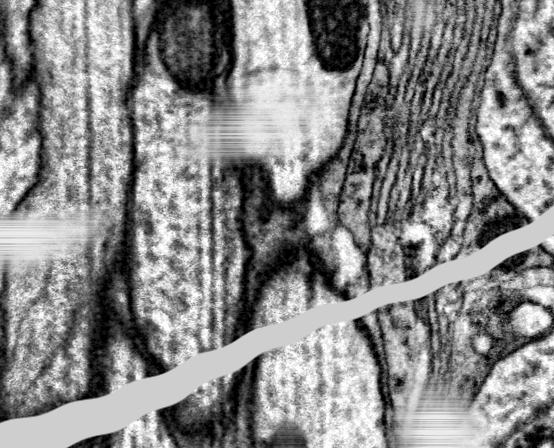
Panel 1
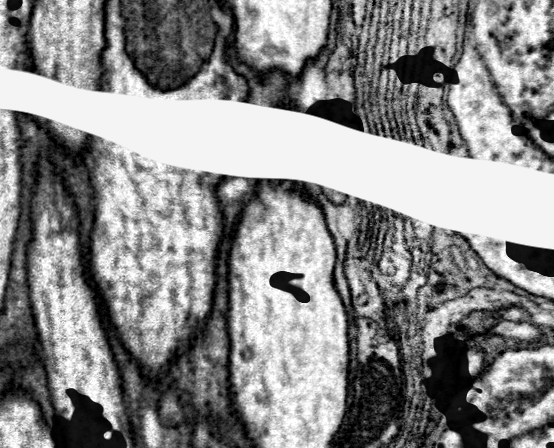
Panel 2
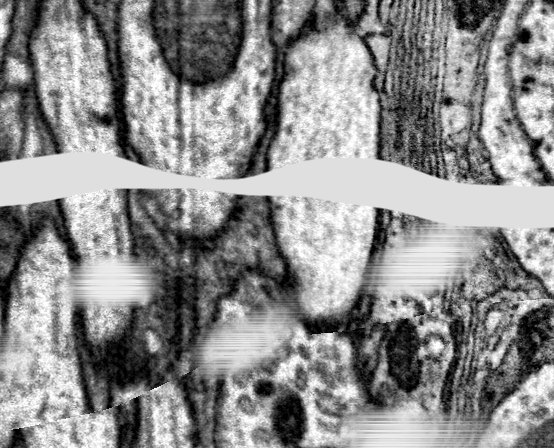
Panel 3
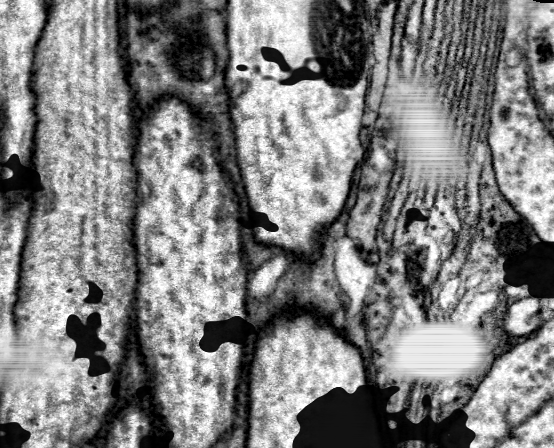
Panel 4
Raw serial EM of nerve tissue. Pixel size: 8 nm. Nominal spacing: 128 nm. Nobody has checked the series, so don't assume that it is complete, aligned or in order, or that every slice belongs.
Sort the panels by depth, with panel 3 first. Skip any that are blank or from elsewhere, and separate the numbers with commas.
3, 2, 1, 4

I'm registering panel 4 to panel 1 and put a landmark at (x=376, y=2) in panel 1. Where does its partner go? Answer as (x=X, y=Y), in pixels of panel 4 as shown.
(x=382, y=16)

